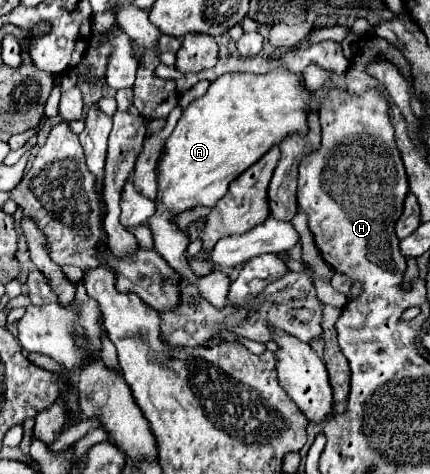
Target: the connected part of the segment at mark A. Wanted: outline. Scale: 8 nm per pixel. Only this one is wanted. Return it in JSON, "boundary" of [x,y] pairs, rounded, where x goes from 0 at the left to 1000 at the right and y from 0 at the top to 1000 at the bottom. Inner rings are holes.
{"boundary":[[[553,152],[521,156],[488,177],[470,207],[451,211],[423,236],[405,278],[386,295],[381,325],[363,350],[363,447],[344,460],[358,527],[428,589],[460,599],[470,624],[502,650],[521,646],[540,591],[514,572],[498,572],[474,586],[456,584],[433,549],[442,506],[405,464],[428,443],[502,435],[526,409],[530,388],[600,342],[637,304],[651,304],[651,295],[679,278],[712,278],[716,224],[721,198],[674,152],[633,152],[623,160]]]}

